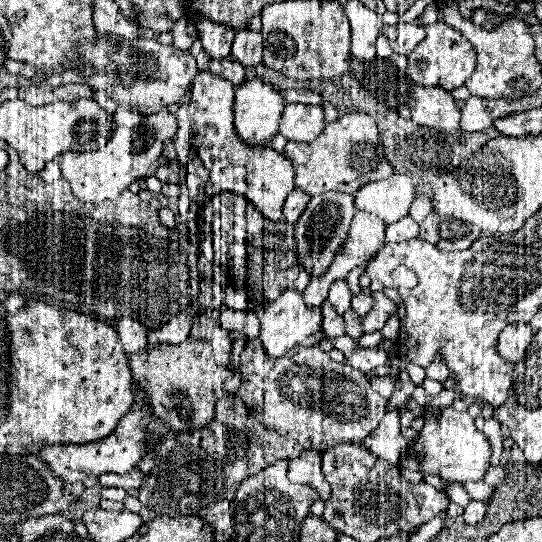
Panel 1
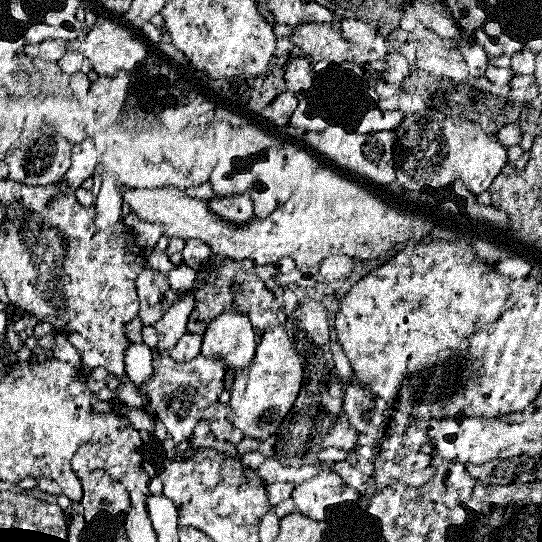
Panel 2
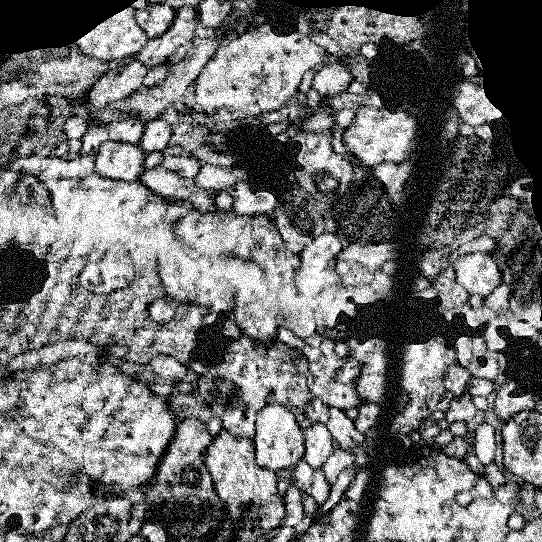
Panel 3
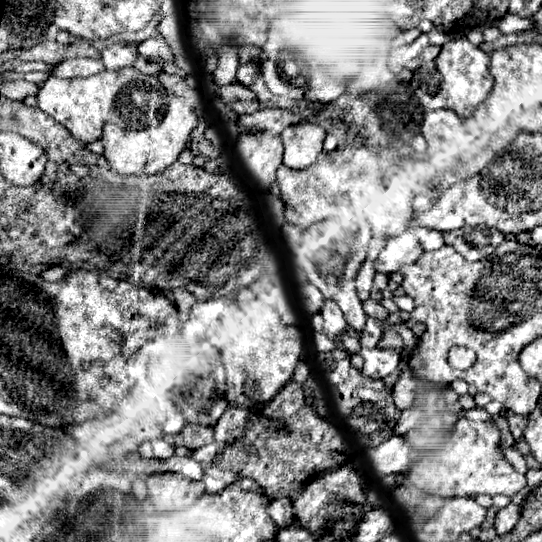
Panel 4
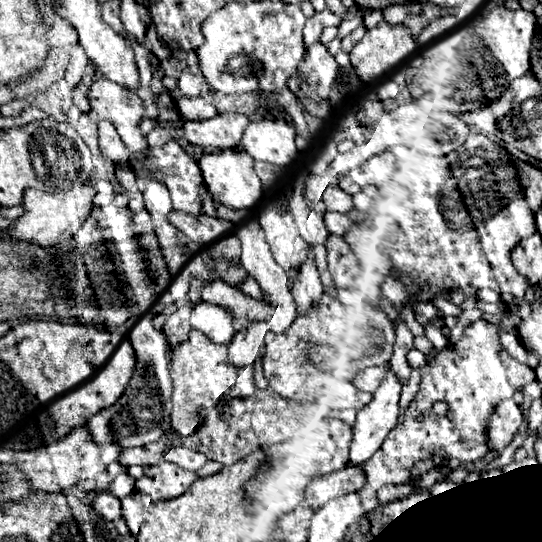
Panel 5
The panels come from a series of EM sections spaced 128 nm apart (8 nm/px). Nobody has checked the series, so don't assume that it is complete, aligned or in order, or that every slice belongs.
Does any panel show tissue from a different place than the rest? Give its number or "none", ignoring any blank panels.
none

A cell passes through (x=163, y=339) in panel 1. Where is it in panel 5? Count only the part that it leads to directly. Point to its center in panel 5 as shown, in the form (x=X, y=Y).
(x=143, y=415)

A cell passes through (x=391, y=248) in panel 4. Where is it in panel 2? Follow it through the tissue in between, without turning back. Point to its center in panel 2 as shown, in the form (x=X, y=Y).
(x=84, y=157)

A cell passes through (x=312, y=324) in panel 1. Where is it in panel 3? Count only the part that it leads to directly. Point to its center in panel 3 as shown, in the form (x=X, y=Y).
(x=279, y=441)

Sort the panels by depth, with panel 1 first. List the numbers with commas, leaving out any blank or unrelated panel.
1, 4, 5, 2, 3

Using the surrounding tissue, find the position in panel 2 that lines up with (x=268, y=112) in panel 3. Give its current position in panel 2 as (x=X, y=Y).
(x=202, y=64)

